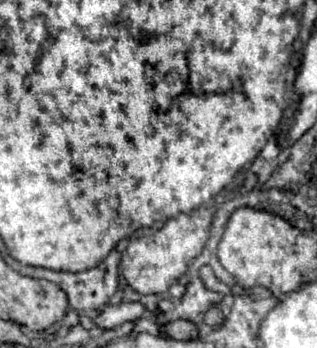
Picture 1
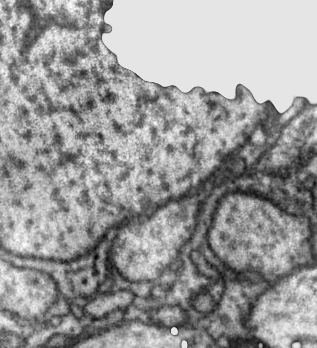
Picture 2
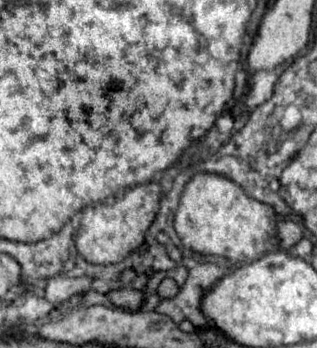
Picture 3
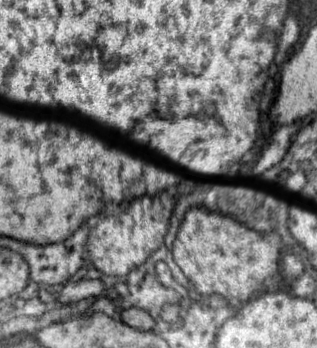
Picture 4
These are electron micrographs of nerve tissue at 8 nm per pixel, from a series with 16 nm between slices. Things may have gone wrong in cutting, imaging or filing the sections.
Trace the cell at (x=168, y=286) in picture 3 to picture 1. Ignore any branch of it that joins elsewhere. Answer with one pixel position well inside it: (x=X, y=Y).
(x=214, y=317)

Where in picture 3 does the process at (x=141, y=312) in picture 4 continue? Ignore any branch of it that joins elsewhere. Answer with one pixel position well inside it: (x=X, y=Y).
(x=132, y=299)

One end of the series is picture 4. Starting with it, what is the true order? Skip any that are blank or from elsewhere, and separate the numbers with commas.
4, 1, 2, 3

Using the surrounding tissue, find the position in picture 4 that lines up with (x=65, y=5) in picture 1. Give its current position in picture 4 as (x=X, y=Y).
(x=42, y=19)

